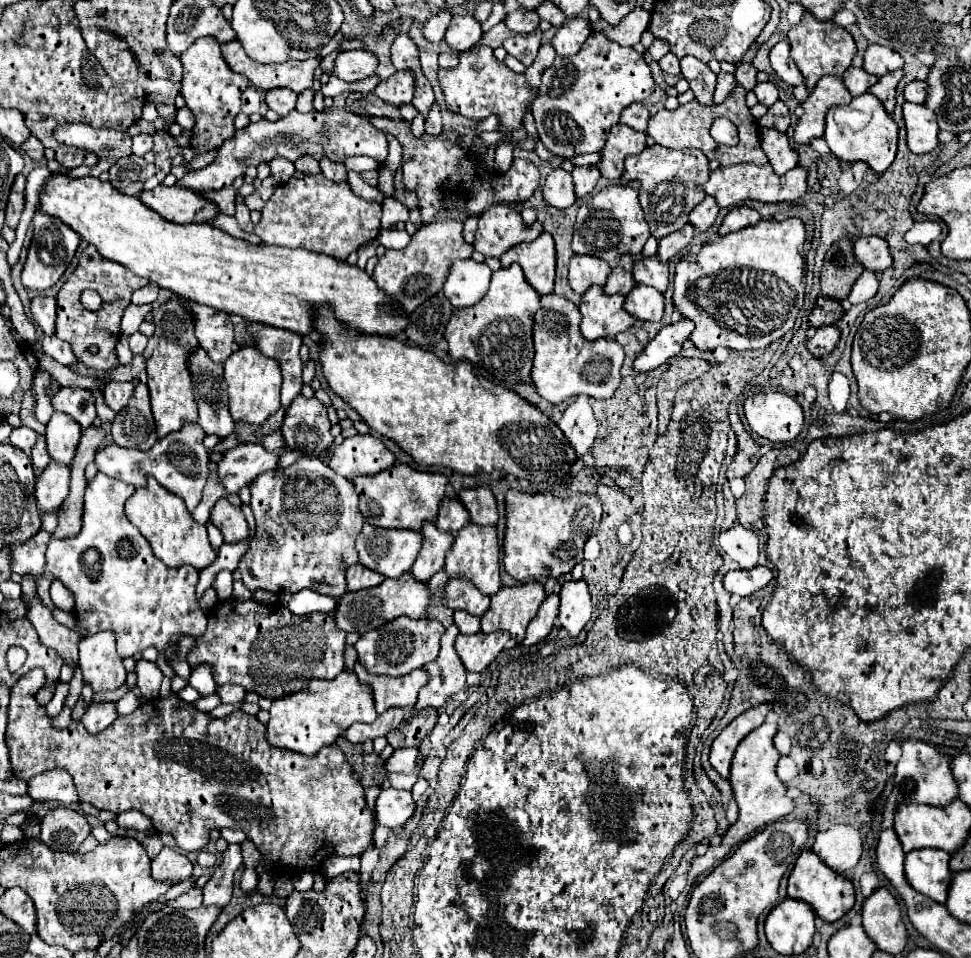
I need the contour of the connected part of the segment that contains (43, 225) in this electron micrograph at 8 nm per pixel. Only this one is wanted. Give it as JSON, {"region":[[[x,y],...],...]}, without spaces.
{"region":[[[36,213],[32,223],[34,223],[34,237],[32,237],[32,245],[28,249],[28,259],[26,259],[26,265],[22,271],[22,285],[32,291],[46,291],[62,277],[66,267],[70,265],[70,261],[78,249],[80,235],[74,233],[60,219],[48,217],[44,213]]]}

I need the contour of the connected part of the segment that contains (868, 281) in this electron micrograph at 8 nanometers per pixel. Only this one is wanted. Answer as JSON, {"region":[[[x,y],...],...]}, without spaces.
{"region":[[[864,271],[864,273],[858,277],[858,281],[854,283],[848,301],[850,301],[852,305],[864,303],[864,301],[872,299],[872,297],[876,295],[876,291],[878,291],[878,277],[876,277],[876,273]]]}

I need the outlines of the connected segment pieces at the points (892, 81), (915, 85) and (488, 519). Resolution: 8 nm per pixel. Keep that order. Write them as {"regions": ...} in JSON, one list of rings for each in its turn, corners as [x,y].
{"regions":[[[[892,71],[892,73],[888,73],[888,75],[882,75],[882,77],[878,79],[878,83],[868,89],[868,93],[876,95],[876,97],[880,99],[880,103],[884,105],[884,109],[886,109],[888,113],[894,111],[894,105],[896,105],[896,101],[894,101],[894,97],[896,97],[896,85],[898,85],[898,81],[902,79],[902,75],[904,75],[902,71]]],[[[912,81],[904,87],[904,97],[906,97],[906,101],[912,101],[912,103],[924,103],[926,93],[928,93],[926,81]]],[[[488,487],[462,489],[460,493],[456,493],[456,499],[466,507],[468,515],[470,515],[470,523],[496,525],[496,521],[498,521],[496,501]]]]}

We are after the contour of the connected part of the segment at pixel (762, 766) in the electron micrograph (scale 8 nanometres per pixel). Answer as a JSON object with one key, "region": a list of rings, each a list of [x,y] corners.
{"region":[[[762,723],[738,745],[732,765],[730,765],[730,779],[728,779],[734,791],[734,799],[738,803],[738,811],[740,811],[738,821],[724,833],[720,845],[710,845],[704,857],[692,859],[692,867],[688,873],[688,887],[684,895],[690,891],[690,885],[696,881],[696,877],[700,877],[704,871],[710,871],[714,865],[718,865],[734,847],[738,847],[744,839],[748,839],[756,829],[792,813],[794,801],[786,797],[786,787],[776,777],[776,763],[780,759],[780,753],[774,749],[774,743],[772,743],[774,735],[776,735],[776,723]]]}

